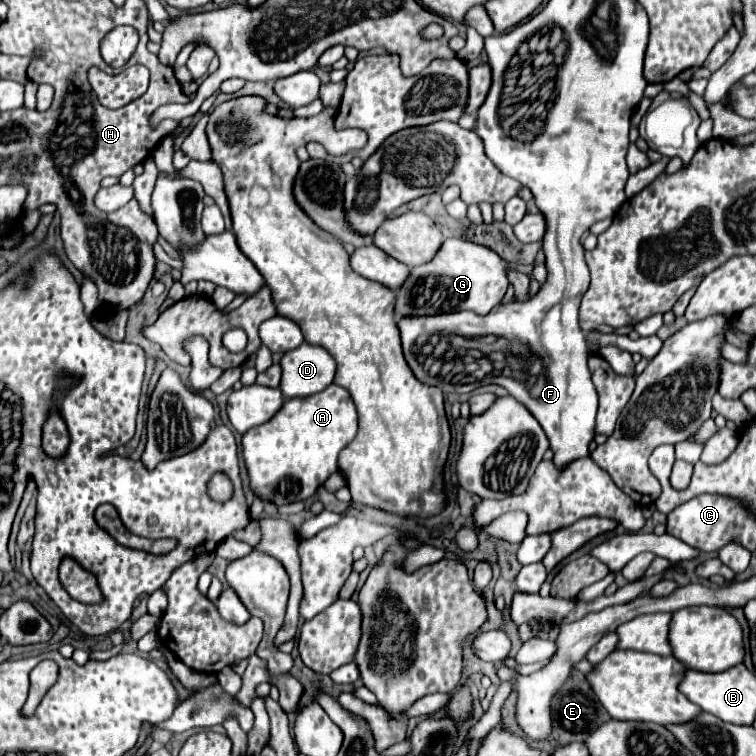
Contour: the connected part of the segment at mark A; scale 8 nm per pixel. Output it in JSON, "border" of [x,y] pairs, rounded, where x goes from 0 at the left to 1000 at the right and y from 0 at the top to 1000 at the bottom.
{"border":[[[439,507],[423,517],[423,522],[407,528],[381,528],[354,560],[320,575],[320,602],[333,652],[368,671],[405,663],[439,626],[447,623],[447,597],[471,578],[471,570],[474,549],[468,530],[450,509]]]}

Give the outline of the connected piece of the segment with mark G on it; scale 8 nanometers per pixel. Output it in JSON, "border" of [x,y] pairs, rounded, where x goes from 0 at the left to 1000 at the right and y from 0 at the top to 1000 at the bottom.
{"border":[[[590,316],[582,332],[571,345],[545,353],[540,369],[524,382],[521,414],[529,419],[553,419],[553,417],[579,417],[579,414],[601,414],[601,411],[630,411],[632,417],[643,417],[656,401],[664,398],[672,369],[669,369],[672,348],[640,324],[630,324],[616,316]]]}

